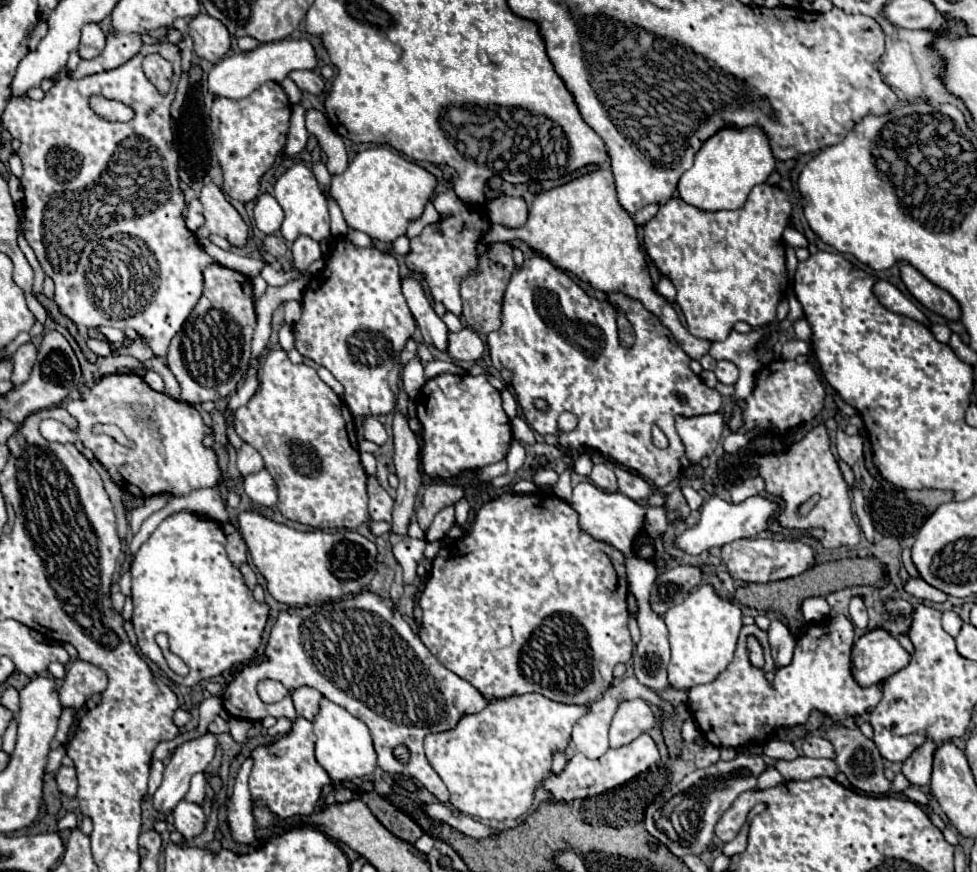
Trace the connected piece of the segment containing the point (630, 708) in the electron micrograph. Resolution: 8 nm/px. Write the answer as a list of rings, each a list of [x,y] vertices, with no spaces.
[[[626,700],[618,706],[610,724],[610,746],[626,746],[642,732],[648,732],[654,724],[656,716],[644,700]]]

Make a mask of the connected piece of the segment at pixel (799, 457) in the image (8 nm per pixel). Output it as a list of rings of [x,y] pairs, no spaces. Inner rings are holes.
[[[824,424],[814,426],[802,440],[790,444],[784,452],[778,454],[754,454],[752,464],[758,468],[758,474],[762,476],[766,484],[766,492],[776,496],[782,504],[782,510],[778,512],[776,520],[782,528],[788,530],[824,530],[824,536],[820,538],[820,544],[828,550],[838,546],[856,546],[862,538],[860,526],[854,520],[854,514],[850,510],[850,490],[844,482],[838,462],[830,450],[830,436]],[[812,494],[820,494],[818,504],[810,510],[808,516],[800,518],[796,514],[798,506],[806,502]]]

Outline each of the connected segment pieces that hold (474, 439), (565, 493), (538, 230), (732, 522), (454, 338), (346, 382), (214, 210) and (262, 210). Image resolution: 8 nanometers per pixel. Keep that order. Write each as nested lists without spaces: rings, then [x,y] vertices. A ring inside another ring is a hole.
[[[440,374],[430,378],[420,388],[416,412],[424,436],[422,470],[432,478],[454,478],[468,470],[478,472],[508,456],[512,444],[510,418],[502,408],[500,392],[484,374]]]
[[[569,456],[564,457],[564,462],[568,465],[567,469],[559,476],[558,482],[553,486],[554,493],[558,497],[566,502],[570,502],[572,497],[572,485],[571,485],[571,468],[572,468],[572,459]]]
[[[598,168],[590,174],[584,174],[576,180],[570,180],[562,186],[556,186],[552,190],[546,190],[546,192],[540,192],[534,202],[532,202],[532,208],[530,208],[530,216],[528,216],[528,222],[522,226],[522,228],[506,228],[502,224],[492,224],[488,228],[488,232],[484,234],[484,242],[504,242],[506,238],[520,238],[524,240],[530,248],[534,248],[536,252],[544,254],[548,260],[552,260],[560,270],[568,270],[572,274],[576,274],[580,280],[586,280],[590,282],[594,288],[602,290],[602,292],[624,292],[624,294],[630,294],[630,298],[638,298],[650,312],[658,314],[658,318],[662,318],[662,324],[674,334],[676,342],[680,344],[680,348],[694,360],[700,360],[704,354],[708,354],[710,350],[710,340],[704,340],[704,338],[696,338],[692,336],[678,320],[676,316],[676,310],[672,308],[672,302],[668,302],[664,296],[660,296],[656,290],[654,290],[654,282],[648,274],[648,258],[640,246],[640,240],[638,240],[638,226],[632,218],[632,214],[628,214],[618,198],[616,198],[616,188],[614,188],[614,180],[612,180],[612,172],[610,170],[604,170],[604,168]]]
[[[705,484],[703,489],[711,496],[702,506],[700,522],[694,528],[684,530],[674,540],[674,546],[680,548],[682,552],[690,554],[690,556],[698,556],[698,554],[702,554],[702,552],[706,552],[706,550],[710,550],[714,546],[724,546],[724,544],[730,544],[730,542],[734,542],[738,538],[754,538],[754,536],[758,536],[758,534],[762,534],[766,530],[768,518],[772,518],[778,512],[778,504],[774,500],[770,500],[770,498],[764,498],[764,496],[752,496],[752,498],[744,500],[742,504],[734,506],[734,504],[724,502],[722,498],[718,498],[711,484]]]
[[[462,328],[460,332],[448,334],[448,356],[454,360],[476,362],[484,354],[484,342],[472,328]]]
[[[332,236],[324,268],[310,276],[304,290],[302,316],[292,328],[296,350],[304,358],[326,366],[336,376],[336,380],[344,386],[344,402],[354,416],[378,416],[394,410],[400,380],[398,354],[416,330],[416,322],[400,290],[400,270],[396,258],[374,246],[358,248],[344,236]]]
[[[206,184],[200,192],[200,202],[204,204],[204,226],[198,228],[196,236],[202,236],[202,238],[208,238],[210,234],[218,234],[218,236],[224,236],[228,238],[234,246],[244,246],[246,244],[246,238],[248,238],[248,226],[244,224],[244,220],[240,218],[240,214],[236,212],[236,208],[226,200],[226,196],[222,194],[222,190],[216,186],[216,184]]]
[[[270,194],[258,196],[254,206],[256,228],[264,234],[274,234],[280,230],[282,220],[284,220],[284,210],[280,208],[280,204]]]

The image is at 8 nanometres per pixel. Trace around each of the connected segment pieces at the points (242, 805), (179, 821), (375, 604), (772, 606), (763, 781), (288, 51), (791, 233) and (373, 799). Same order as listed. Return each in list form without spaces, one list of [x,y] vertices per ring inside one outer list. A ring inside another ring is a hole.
[[[248,758],[238,770],[234,794],[228,802],[228,820],[230,820],[232,836],[236,842],[243,844],[254,842],[254,816],[250,808],[250,790],[248,790],[250,770],[252,770],[252,760]]]
[[[182,800],[172,810],[172,816],[174,816],[174,828],[184,838],[194,838],[194,836],[198,836],[204,830],[206,816],[204,816],[204,810],[200,806],[196,806],[196,804],[190,804],[190,802]]]
[[[360,592],[354,598],[348,600],[332,600],[318,606],[304,606],[302,610],[284,610],[278,614],[276,624],[270,630],[268,644],[264,648],[265,660],[259,664],[245,666],[224,688],[222,704],[230,716],[238,716],[244,720],[262,720],[266,716],[274,718],[290,718],[296,720],[296,710],[290,699],[290,694],[276,704],[264,704],[258,696],[258,682],[260,680],[280,680],[292,692],[294,688],[306,684],[318,688],[328,700],[334,704],[346,708],[350,714],[360,718],[372,732],[374,750],[378,756],[378,766],[390,774],[404,774],[412,776],[418,782],[422,782],[440,802],[448,802],[448,788],[440,780],[440,776],[434,772],[434,768],[428,764],[422,740],[428,734],[438,734],[446,730],[454,730],[458,722],[468,714],[478,714],[488,706],[488,700],[466,680],[444,668],[430,650],[420,642],[416,632],[408,626],[408,622],[402,618],[398,608],[392,600],[384,600],[374,592]],[[406,746],[410,750],[408,764],[402,764],[394,756],[394,748]]]
[[[850,558],[850,560],[838,560],[838,562],[826,562],[826,564],[816,564],[812,568],[808,568],[806,572],[786,578],[786,580],[776,580],[776,582],[768,582],[768,584],[746,584],[736,588],[734,592],[734,602],[744,604],[744,606],[752,606],[758,612],[778,612],[782,614],[790,626],[794,626],[794,622],[800,622],[800,604],[804,598],[808,596],[826,596],[830,592],[842,590],[842,588],[850,588],[850,586],[860,586],[860,584],[868,584],[868,586],[884,586],[886,578],[884,578],[884,566],[878,558]]]
[[[768,766],[766,772],[762,772],[762,776],[758,778],[758,786],[760,790],[766,790],[766,788],[772,788],[772,786],[778,786],[782,782],[782,776],[778,774],[778,770],[774,766]]]
[[[280,40],[280,42],[268,42],[260,44],[256,50],[246,54],[232,54],[220,60],[208,74],[208,90],[212,96],[230,98],[230,100],[242,100],[250,96],[262,82],[282,82],[288,72],[292,70],[312,70],[316,68],[316,56],[312,44],[304,40]]]
[[[788,228],[788,230],[784,232],[784,242],[790,244],[790,246],[794,246],[794,248],[806,246],[806,238],[804,238],[798,230],[794,230],[794,228]]]
[[[376,792],[362,794],[360,800],[372,810],[372,814],[378,818],[378,822],[386,830],[390,830],[394,836],[398,836],[400,840],[404,840],[408,844],[414,844],[424,834],[414,820],[410,820],[404,812],[400,812],[398,808],[394,808],[388,800],[384,800],[382,796],[378,796]]]

